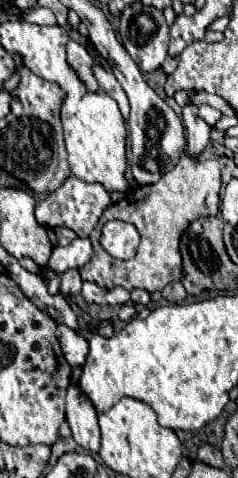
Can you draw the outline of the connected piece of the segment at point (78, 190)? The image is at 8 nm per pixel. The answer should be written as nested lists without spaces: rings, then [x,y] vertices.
[[[69,177],[57,191],[49,193],[37,207],[35,207],[35,219],[41,227],[67,227],[77,233],[77,237],[89,237],[95,223],[99,221],[101,213],[109,205],[109,193],[99,183],[85,183],[77,177]]]

